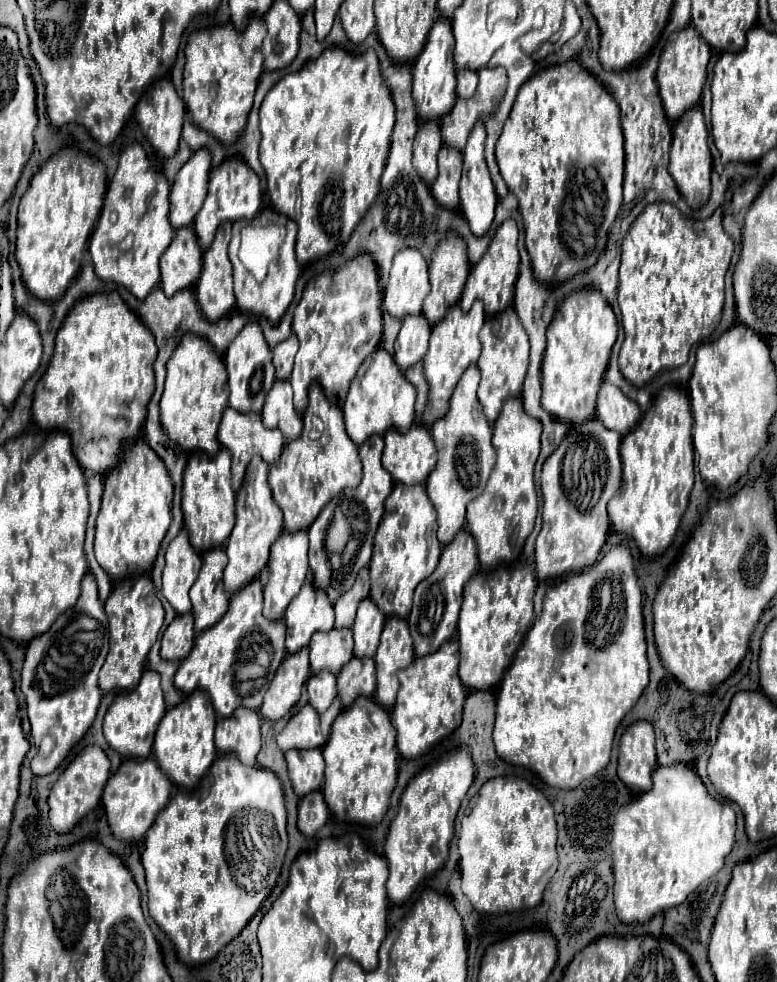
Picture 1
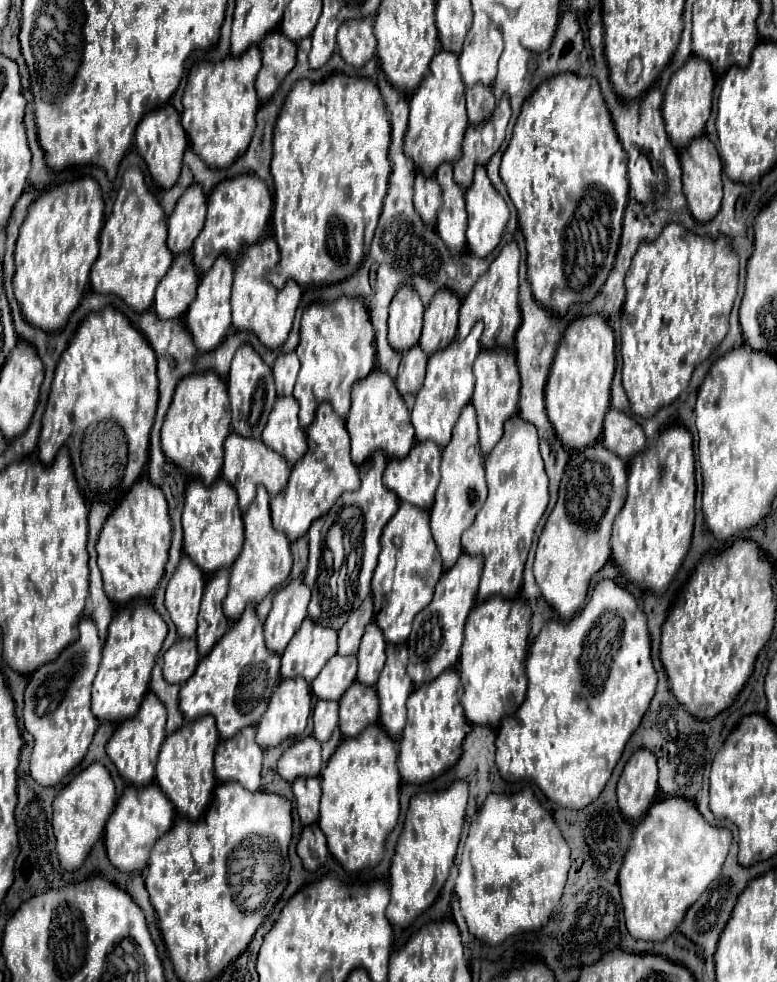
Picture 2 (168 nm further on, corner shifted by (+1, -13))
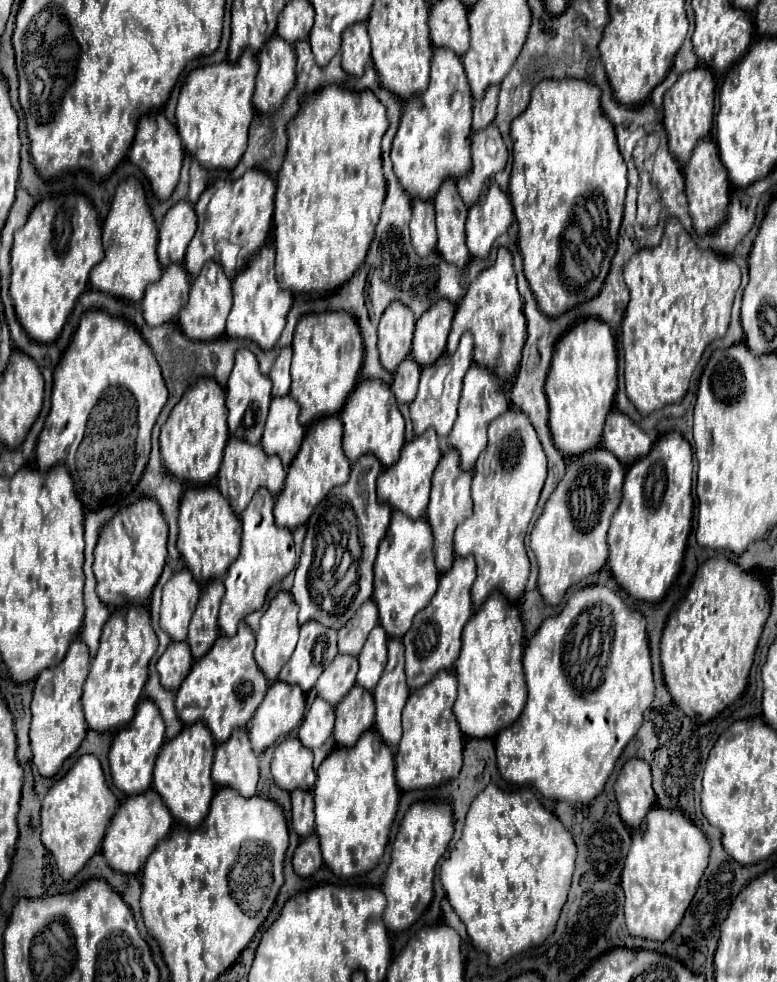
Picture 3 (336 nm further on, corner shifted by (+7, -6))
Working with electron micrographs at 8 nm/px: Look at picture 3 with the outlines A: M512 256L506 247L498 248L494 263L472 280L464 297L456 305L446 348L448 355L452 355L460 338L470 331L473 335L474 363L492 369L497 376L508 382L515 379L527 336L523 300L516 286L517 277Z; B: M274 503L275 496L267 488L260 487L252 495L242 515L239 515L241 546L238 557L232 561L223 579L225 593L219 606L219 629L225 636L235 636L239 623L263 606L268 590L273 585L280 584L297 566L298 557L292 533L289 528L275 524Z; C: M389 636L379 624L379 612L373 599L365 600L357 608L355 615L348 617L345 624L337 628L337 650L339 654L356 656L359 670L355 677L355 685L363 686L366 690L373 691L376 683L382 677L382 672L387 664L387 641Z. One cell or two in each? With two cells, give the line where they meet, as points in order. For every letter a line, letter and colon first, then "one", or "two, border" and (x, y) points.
A: one
B: one
C: two, border (378, 622), (369, 631), (357, 657)

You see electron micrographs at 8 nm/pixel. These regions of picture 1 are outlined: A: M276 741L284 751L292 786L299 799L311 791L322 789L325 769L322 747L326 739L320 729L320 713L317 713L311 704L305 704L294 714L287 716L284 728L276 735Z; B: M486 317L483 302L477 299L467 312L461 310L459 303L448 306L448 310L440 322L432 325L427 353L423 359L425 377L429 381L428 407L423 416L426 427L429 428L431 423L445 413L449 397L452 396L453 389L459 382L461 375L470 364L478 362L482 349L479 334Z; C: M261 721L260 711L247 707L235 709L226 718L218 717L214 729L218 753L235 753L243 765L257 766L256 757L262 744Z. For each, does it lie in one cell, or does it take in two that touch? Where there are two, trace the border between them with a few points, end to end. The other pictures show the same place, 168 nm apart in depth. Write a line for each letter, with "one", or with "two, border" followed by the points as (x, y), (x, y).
A: two, border (321, 747), (292, 748), (284, 752)
B: one
C: one

